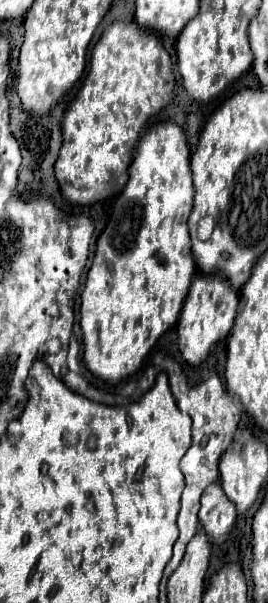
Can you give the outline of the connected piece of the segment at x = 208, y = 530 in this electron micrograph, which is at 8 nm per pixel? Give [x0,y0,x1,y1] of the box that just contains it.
[198,483,236,545]

